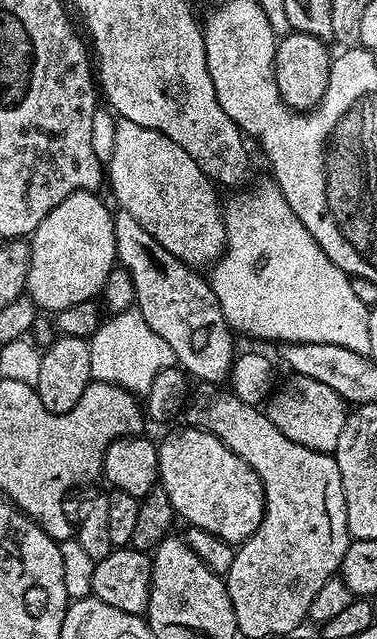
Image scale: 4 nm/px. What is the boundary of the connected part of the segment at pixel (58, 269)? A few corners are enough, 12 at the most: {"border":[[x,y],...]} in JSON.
{"border":[[67,195],[28,238],[38,310],[94,300],[118,264],[114,214]]}

